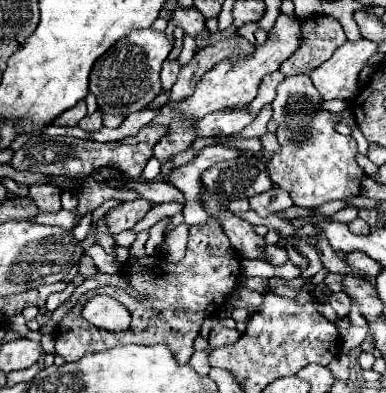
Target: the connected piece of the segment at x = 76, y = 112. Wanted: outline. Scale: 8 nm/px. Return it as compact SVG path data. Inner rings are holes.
M81 99L75 107L71 107L71 109L67 109L67 111L63 111L57 119L53 119L51 121L51 125L57 125L57 127L67 127L67 125L77 125L83 117L87 115L87 105L85 105L85 101Z

